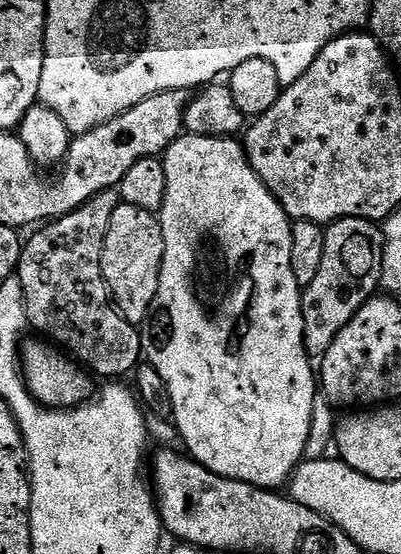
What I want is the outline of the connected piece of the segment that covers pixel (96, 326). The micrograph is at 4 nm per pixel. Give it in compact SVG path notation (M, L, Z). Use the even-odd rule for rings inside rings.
M109 190L106 192L99 192L94 198L87 200L82 206L78 206L70 214L60 216L56 220L51 221L47 226L40 226L35 229L36 232L32 237L27 237L26 243L20 250L20 264L16 268L16 276L22 286L22 294L24 295L24 309L28 315L28 323L34 329L37 328L41 337L47 338L53 345L59 346L75 363L83 366L89 373L95 374L97 377L108 376L104 378L124 378L127 374L135 373L137 365L142 360L142 349L140 346L140 332L137 325L125 320L119 312L116 311L108 294L108 287L104 281L102 274L102 246L104 245L104 231L110 226L110 218L114 215L114 210L122 203L119 191Z

